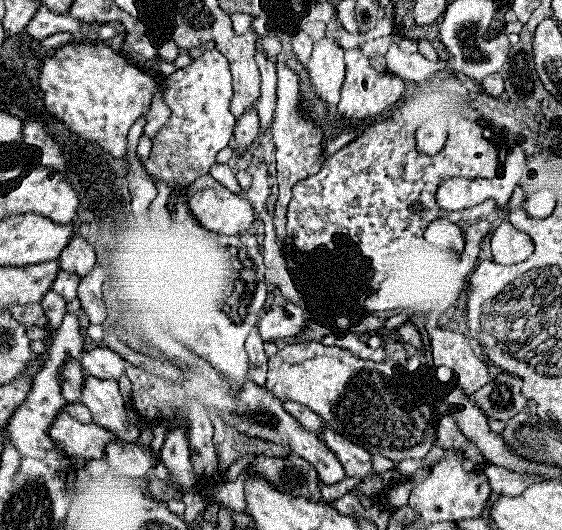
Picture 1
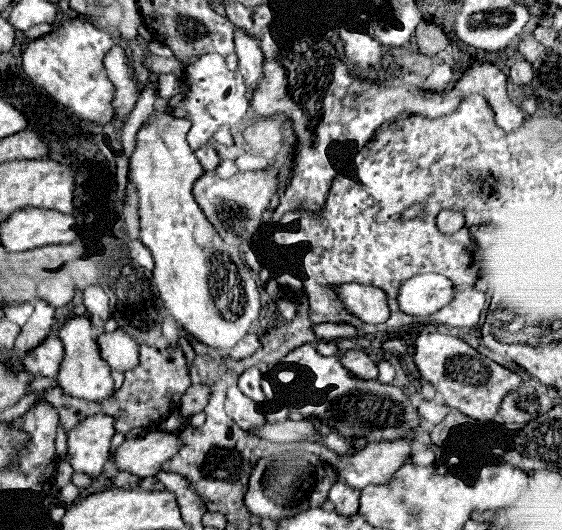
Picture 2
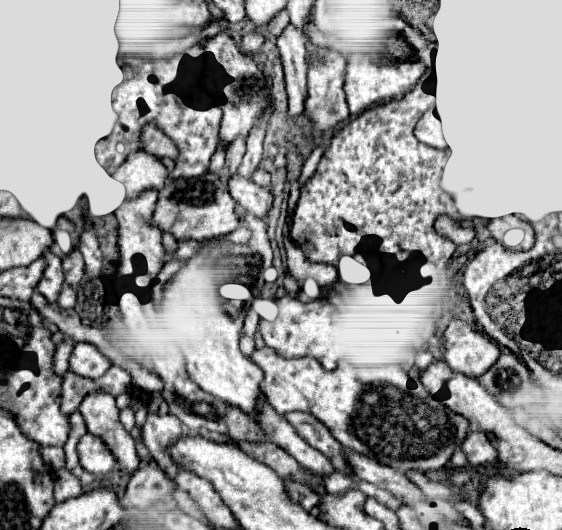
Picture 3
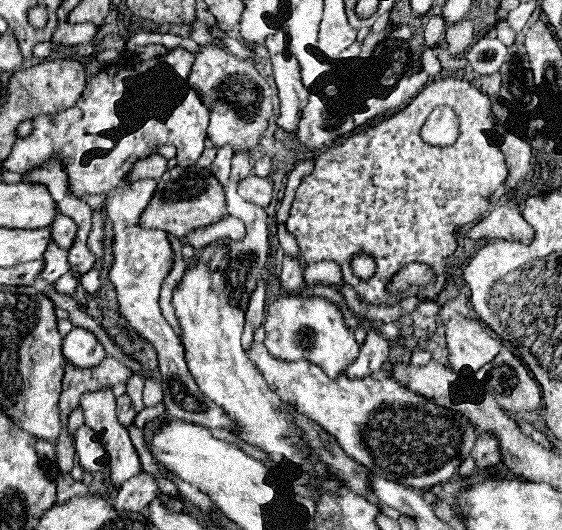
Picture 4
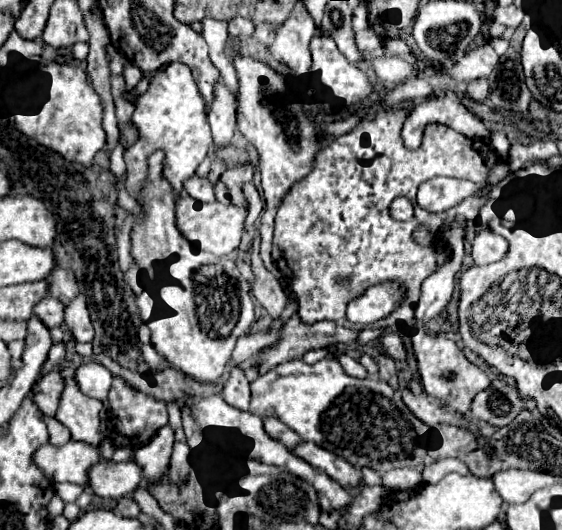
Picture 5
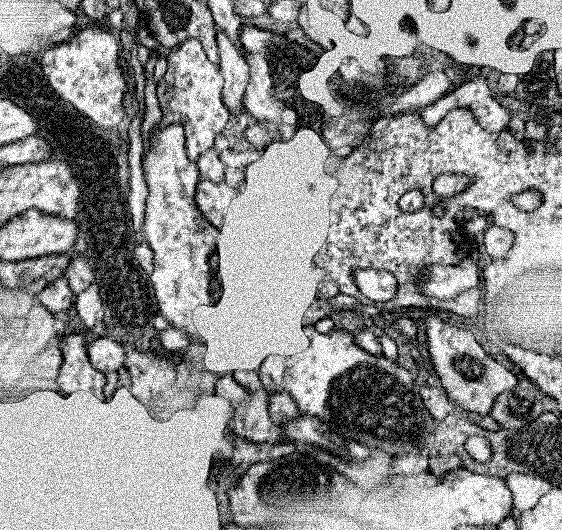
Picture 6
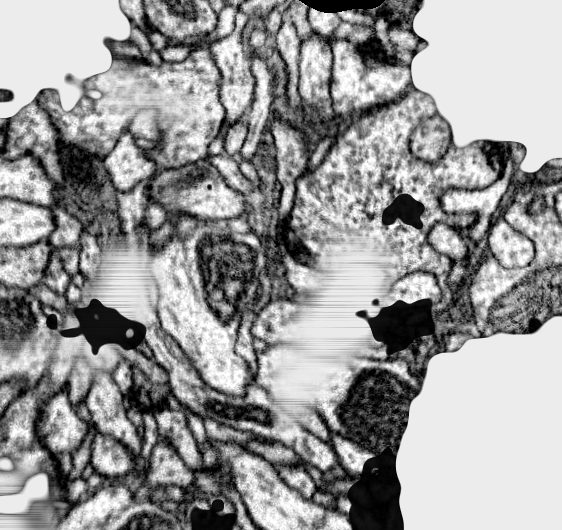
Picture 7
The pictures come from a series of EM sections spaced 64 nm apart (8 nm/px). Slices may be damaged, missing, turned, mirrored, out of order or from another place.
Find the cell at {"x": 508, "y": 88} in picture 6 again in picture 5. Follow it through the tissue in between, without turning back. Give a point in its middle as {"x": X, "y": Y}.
{"x": 479, "y": 90}

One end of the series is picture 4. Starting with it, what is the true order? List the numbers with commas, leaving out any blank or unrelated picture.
4, 3, 7, 1, 5, 6, 2

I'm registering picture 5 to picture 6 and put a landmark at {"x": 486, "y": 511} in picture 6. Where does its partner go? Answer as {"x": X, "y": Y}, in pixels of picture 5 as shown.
{"x": 480, "y": 513}

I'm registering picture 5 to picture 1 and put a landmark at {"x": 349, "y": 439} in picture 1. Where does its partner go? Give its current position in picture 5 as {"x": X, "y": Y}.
{"x": 342, "y": 459}

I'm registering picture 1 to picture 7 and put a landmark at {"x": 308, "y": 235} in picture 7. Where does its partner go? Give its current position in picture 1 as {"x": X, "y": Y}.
{"x": 303, "y": 234}

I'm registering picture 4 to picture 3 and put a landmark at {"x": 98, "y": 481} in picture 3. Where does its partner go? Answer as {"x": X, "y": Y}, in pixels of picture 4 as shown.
{"x": 98, "y": 479}

